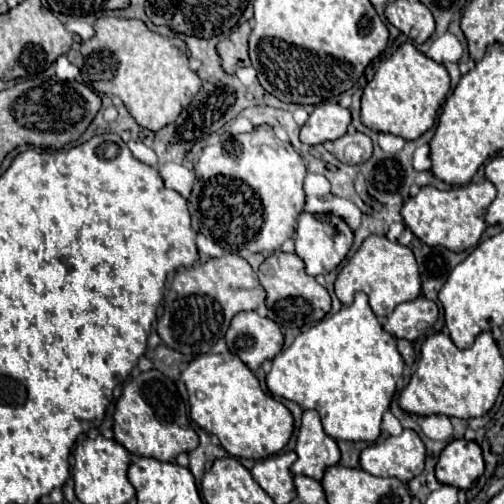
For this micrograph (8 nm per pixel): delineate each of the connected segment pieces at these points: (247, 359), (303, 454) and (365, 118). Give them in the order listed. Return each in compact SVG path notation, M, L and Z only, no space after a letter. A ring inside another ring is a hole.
M256 311L234 315L224 339L228 351L238 355L252 371L266 359L274 359L284 343L280 327L266 317L260 317Z
M304 411L302 425L296 441L296 463L290 467L292 475L306 475L322 481L328 467L334 467L340 459L338 445L322 431L322 423L316 411Z
M404 43L388 61L380 63L372 81L366 85L360 119L374 131L392 133L402 139L418 139L434 125L438 109L444 103L448 91L450 77L444 65L422 55L412 43Z

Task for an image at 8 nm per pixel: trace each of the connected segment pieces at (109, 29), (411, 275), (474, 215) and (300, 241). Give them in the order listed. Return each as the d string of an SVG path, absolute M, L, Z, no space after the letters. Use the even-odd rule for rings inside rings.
M100 17L94 23L94 31L94 37L80 47L86 59L82 79L96 93L122 99L140 127L158 131L170 125L200 91L202 81L188 67L182 39L152 33L140 19L120 17Z
M370 235L340 269L334 283L334 293L342 301L342 305L352 305L356 291L364 291L368 295L370 307L380 319L388 317L396 309L396 305L416 299L420 295L420 273L412 251L386 237Z
M482 179L478 183L468 183L462 187L452 187L446 191L438 191L434 187L422 187L416 197L408 199L402 207L402 217L406 227L426 245L430 247L446 247L450 251L466 251L474 247L484 229L486 229L486 209L496 199L496 187Z
M302 213L298 217L298 227L296 227L296 235L294 235L296 255L304 261L308 275L316 277L320 273L330 273L332 269L336 269L342 263L342 259L346 257L348 249L352 247L352 241L354 241L354 237L352 237L350 227L334 215L330 215L330 221L310 215L310 213Z

